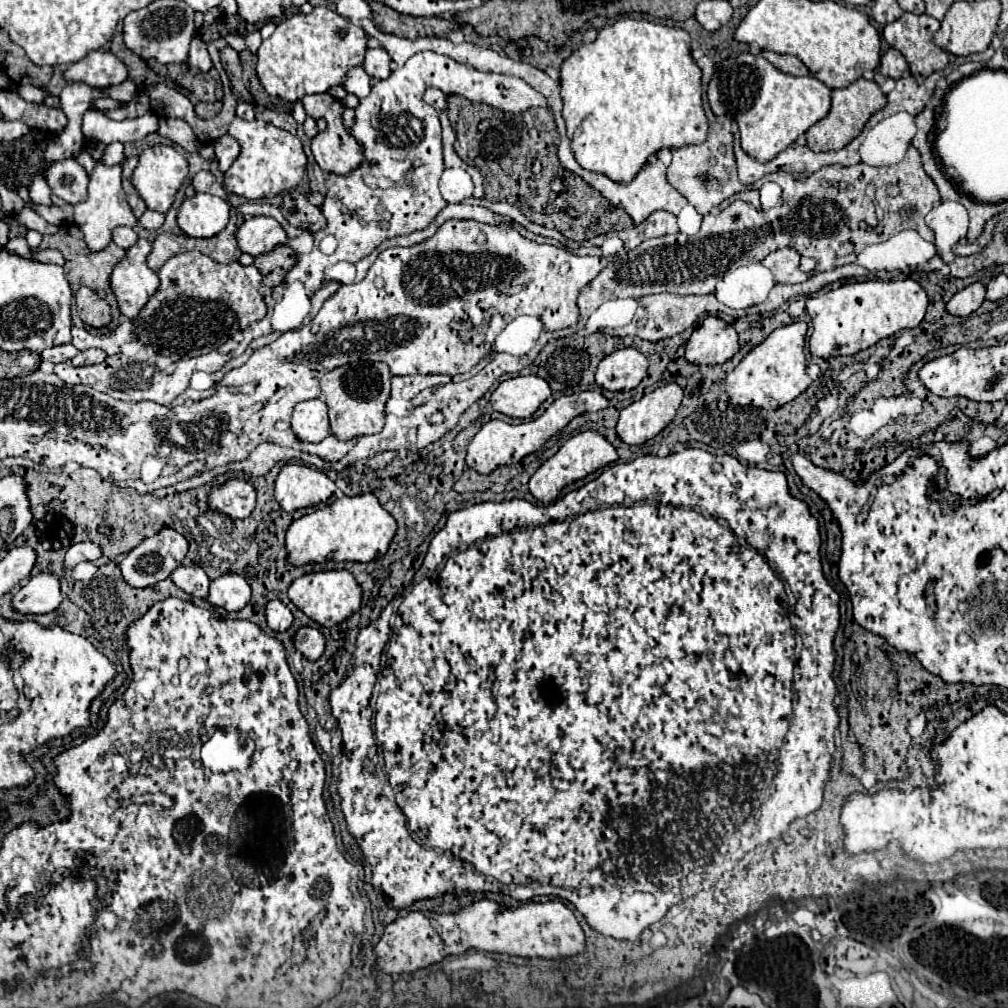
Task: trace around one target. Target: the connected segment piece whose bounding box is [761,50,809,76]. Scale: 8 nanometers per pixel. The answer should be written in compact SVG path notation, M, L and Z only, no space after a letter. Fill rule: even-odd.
M763 50L761 52L775 68L779 68L781 72L785 74L793 74L793 76L807 76L809 70L807 66L795 58L795 56L789 56L789 54L777 54L777 52L771 52L771 50Z

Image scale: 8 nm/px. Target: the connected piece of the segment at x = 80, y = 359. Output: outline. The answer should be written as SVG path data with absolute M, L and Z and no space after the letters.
M91 348L91 350L79 352L79 354L71 360L71 364L73 364L73 366L91 366L91 364L101 364L103 360L105 360L105 352Z

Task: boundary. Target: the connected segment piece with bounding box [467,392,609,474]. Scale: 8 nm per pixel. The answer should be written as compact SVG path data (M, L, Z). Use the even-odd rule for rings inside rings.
M581 392L581 394L571 394L571 396L561 396L557 398L545 412L543 416L535 420L527 420L521 424L507 424L501 420L489 420L483 424L483 428L475 434L467 448L467 466L473 468L479 474L491 474L499 466L509 466L521 462L525 456L537 452L551 436L561 432L575 416L585 414L585 412L597 412L609 406L609 400L599 394L599 392Z

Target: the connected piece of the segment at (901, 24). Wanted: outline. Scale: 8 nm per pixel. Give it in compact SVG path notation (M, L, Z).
M903 12L903 16L899 20L887 24L885 30L883 30L883 38L887 40L887 44L891 48L899 50L907 58L909 70L911 70L911 74L917 82L925 80L925 76L937 72L937 70L943 70L949 64L949 54L933 44L933 36L939 30L939 26L941 26L939 20L935 20L929 14L919 14L917 16L917 14L911 14L911 12Z

